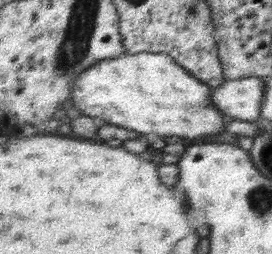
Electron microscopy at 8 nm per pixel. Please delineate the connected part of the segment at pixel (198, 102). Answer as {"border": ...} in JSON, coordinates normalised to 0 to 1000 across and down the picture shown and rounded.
{"border":[[[540,205],[500,217],[460,209],[438,228],[390,232],[353,260],[331,260],[313,283],[272,335],[257,398],[309,457],[379,469],[382,484],[438,492],[518,531],[563,516],[574,531],[636,539],[643,551],[695,543],[739,559],[757,531],[827,516],[824,480],[853,476],[787,421],[768,335],[684,280],[632,220]]]}

